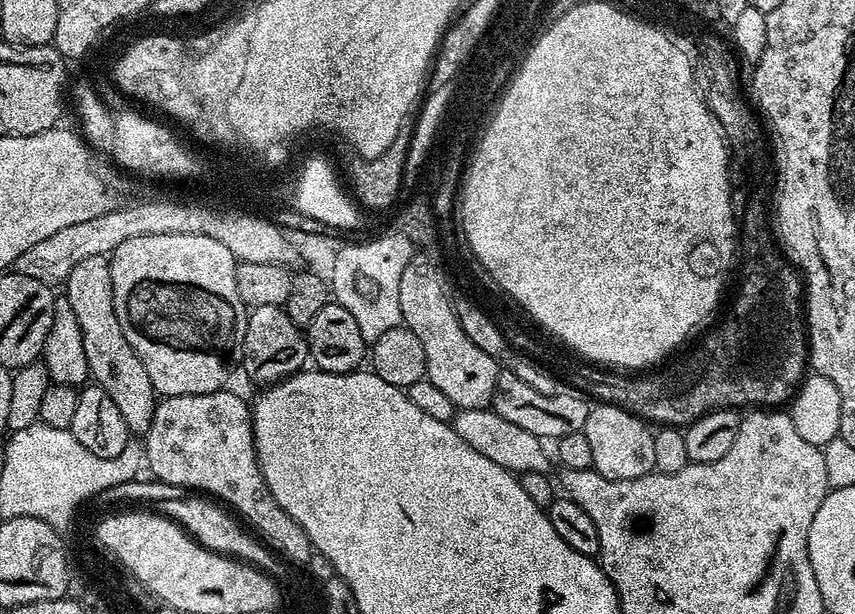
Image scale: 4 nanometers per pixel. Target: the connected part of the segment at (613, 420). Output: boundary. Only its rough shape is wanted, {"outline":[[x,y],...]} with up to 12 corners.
{"outline":[[589,407],[592,467],[633,480],[656,467],[653,429],[625,408]]}

